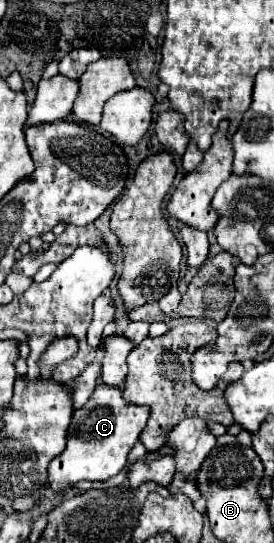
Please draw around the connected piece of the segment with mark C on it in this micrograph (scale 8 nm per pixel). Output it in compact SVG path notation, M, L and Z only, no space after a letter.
M98 385L82 409L74 411L72 421L78 421L68 431L66 449L54 457L48 465L48 479L54 493L62 493L66 487L78 481L106 481L126 465L128 453L138 441L150 409L146 405L134 405L122 397L122 389L110 389L110 385Z

